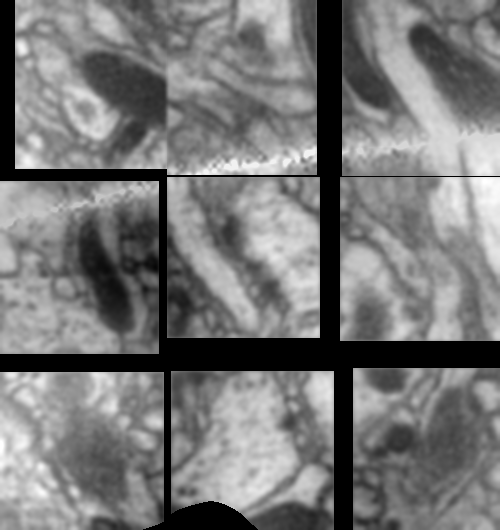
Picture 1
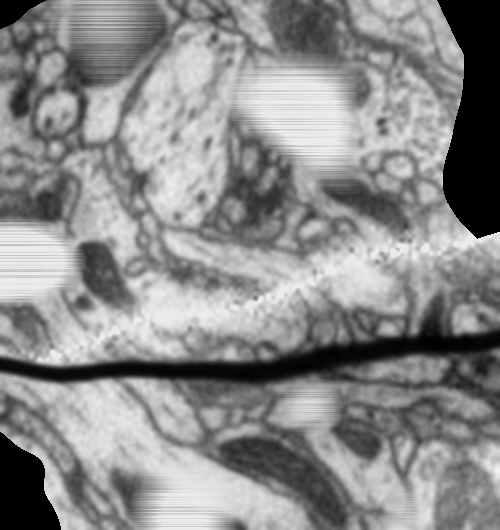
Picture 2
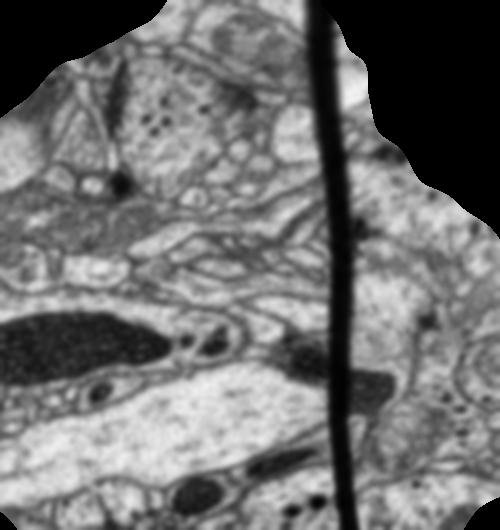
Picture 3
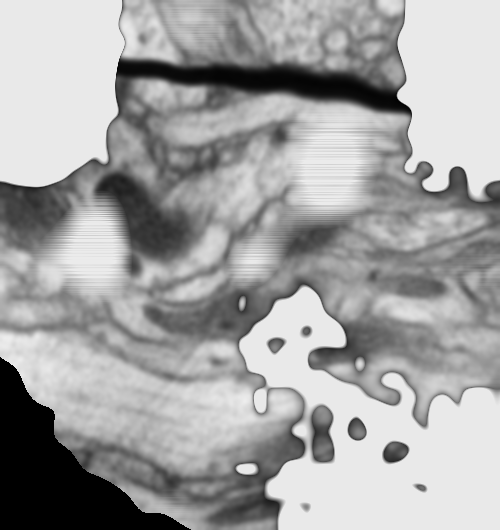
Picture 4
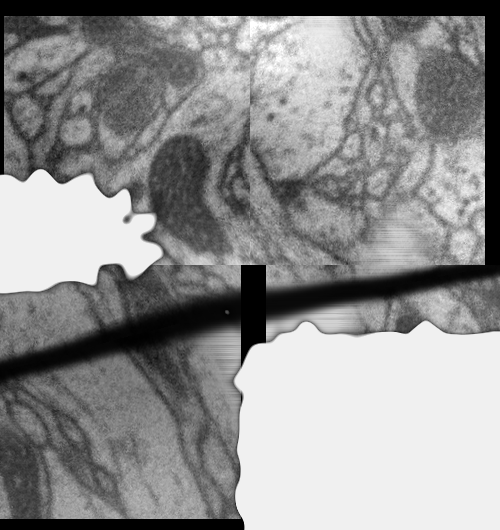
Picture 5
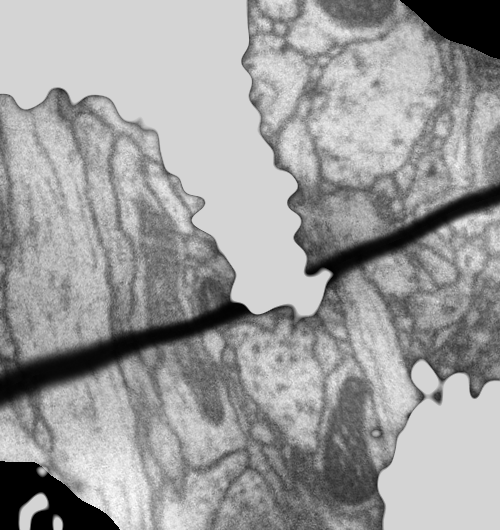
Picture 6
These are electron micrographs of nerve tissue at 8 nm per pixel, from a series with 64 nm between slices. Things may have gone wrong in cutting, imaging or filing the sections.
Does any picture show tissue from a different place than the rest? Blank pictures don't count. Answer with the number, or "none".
3

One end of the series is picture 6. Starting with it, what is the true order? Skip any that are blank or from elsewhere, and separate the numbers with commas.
6, 5, 4, 2, 1

